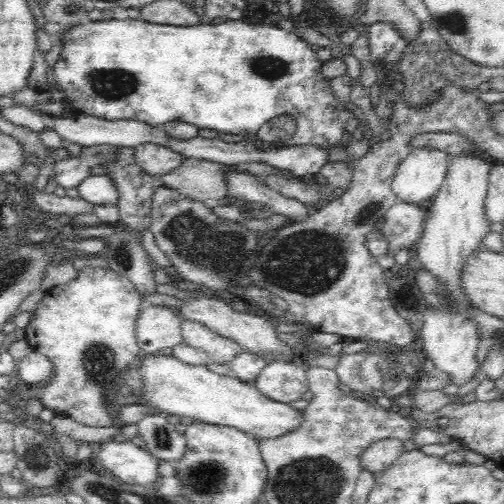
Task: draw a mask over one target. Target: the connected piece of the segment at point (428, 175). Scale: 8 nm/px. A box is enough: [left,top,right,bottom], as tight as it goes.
[391,148,448,204]

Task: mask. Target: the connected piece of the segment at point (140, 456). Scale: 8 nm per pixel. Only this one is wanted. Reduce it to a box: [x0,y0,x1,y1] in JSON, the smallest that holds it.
[98,440,158,486]

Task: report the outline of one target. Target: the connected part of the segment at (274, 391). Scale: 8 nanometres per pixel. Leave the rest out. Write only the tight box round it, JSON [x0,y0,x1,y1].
[252,360,308,405]

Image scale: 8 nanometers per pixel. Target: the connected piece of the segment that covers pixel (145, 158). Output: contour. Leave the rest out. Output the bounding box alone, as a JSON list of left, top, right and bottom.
[132,142,184,179]

